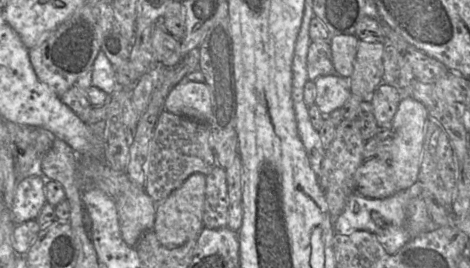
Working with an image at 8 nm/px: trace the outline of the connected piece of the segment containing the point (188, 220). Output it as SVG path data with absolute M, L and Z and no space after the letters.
M200 173L191 175L180 188L157 205L155 222L151 230L165 247L175 248L184 245L190 240L196 240L205 227L203 223L203 208L206 177Z

